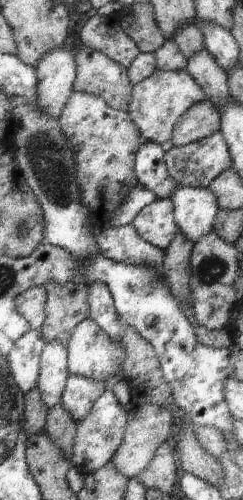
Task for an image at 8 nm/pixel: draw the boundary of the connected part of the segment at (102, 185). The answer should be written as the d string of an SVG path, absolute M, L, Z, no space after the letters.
M72 90L58 122L70 142L70 150L74 152L74 174L80 188L82 206L88 208L89 228L94 235L98 235L111 226L110 218L130 194L130 188L139 184L132 162L134 152L140 146L141 134L127 112L108 106L100 96L76 90Z

